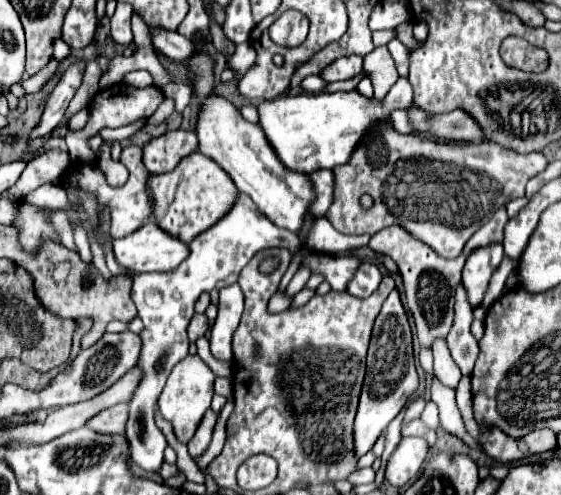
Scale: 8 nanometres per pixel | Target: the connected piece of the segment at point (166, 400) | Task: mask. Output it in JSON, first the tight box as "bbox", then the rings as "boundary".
{"bbox":[159,355,215,443],"boundary":[[[187,355],[173,367],[173,371],[167,379],[167,385],[159,397],[159,411],[163,413],[163,417],[167,421],[173,423],[175,435],[181,443],[191,441],[203,413],[209,409],[211,397],[213,397],[213,381],[215,381],[215,375],[213,375],[211,367],[199,355]]]}

